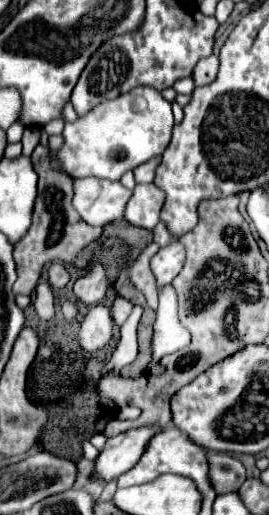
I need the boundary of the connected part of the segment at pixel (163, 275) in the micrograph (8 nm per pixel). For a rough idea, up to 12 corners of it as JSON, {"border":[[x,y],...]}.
{"border":[[179,242],[161,248],[151,258],[157,288],[171,284],[183,268]]}

